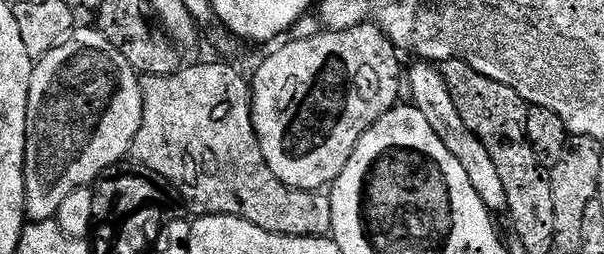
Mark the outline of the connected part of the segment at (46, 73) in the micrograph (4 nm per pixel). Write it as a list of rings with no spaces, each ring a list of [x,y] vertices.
[[[76,28],[67,40],[34,62],[29,83],[27,142],[25,143],[25,199],[31,221],[50,221],[61,202],[73,191],[94,186],[103,174],[116,168],[130,154],[143,118],[143,86],[140,74],[105,39],[98,28]]]

